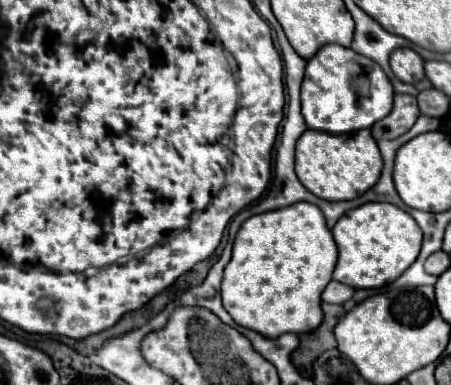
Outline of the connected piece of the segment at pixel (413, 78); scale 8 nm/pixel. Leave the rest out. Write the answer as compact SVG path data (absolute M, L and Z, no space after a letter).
M398 48L390 54L390 68L396 78L406 84L416 84L424 78L424 60L412 48Z

